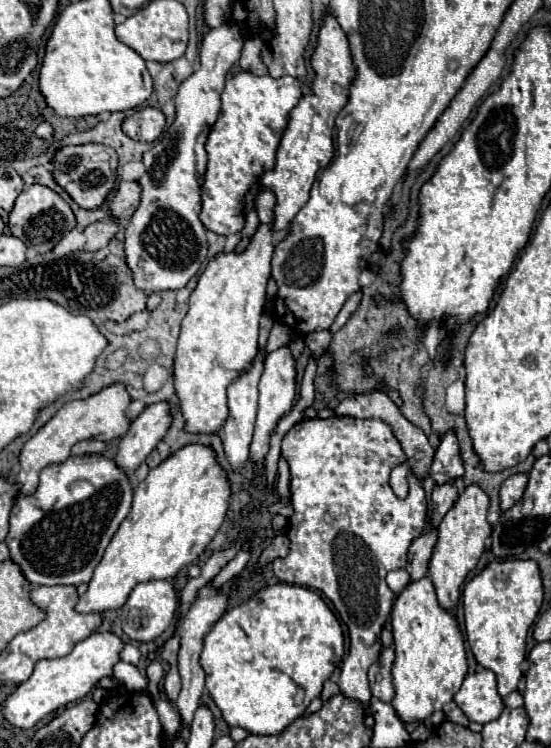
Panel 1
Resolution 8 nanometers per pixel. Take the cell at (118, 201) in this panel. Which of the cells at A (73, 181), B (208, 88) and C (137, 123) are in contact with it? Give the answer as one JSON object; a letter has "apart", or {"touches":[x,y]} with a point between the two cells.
{"A":{"touches":[114,189]},"B":{"touches":[139,200]},"C":"apart"}

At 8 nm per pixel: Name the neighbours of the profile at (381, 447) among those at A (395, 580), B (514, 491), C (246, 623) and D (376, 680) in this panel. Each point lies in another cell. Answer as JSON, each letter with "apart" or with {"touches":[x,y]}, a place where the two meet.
{"A":{"touches":[387,582]},"B":"apart","C":{"touches":[298,584]},"D":{"touches":[367,674]}}

